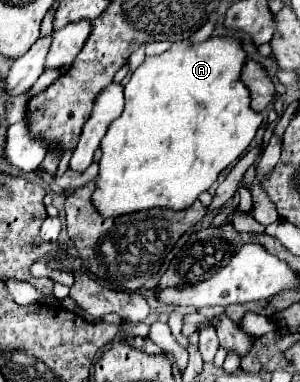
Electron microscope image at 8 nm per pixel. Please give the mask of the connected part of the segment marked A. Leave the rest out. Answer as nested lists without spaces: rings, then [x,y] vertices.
[[[212,36],[198,44],[190,40],[174,42],[170,50],[148,56],[134,70],[130,82],[124,86],[124,112],[110,124],[100,144],[100,174],[92,202],[102,216],[110,218],[156,206],[184,210],[192,206],[198,194],[206,192],[216,182],[226,166],[244,154],[262,124],[262,116],[250,106],[248,88],[240,82],[244,62],[246,52],[240,38]]]

